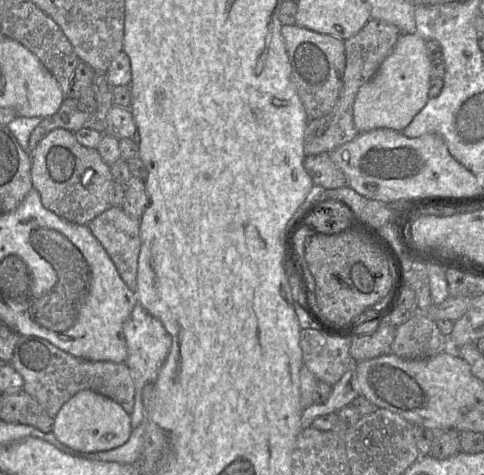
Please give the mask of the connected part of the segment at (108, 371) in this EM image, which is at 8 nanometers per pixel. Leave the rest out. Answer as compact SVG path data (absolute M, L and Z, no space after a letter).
M20 336L10 361L23 378L23 390L54 418L63 404L81 390L92 390L113 399L131 415L135 403L135 384L125 362L92 361L73 356L36 336Z

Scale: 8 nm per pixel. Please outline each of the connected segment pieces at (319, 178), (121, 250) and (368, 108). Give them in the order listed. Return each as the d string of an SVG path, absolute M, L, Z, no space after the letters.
M327 152L306 156L303 166L316 186L325 189L348 186L345 174L331 160Z
M112 206L87 227L103 246L127 287L136 292L140 221L127 215L121 207Z
M415 33L402 34L375 75L360 87L353 107L353 122L359 133L380 128L401 132L426 105L432 66L426 42Z

